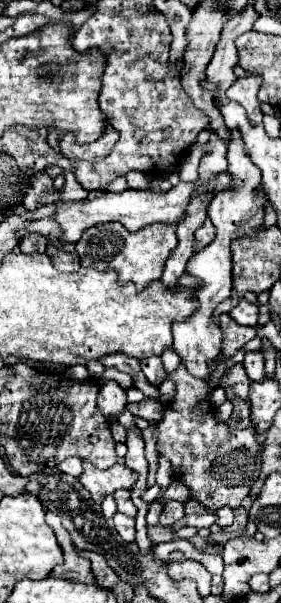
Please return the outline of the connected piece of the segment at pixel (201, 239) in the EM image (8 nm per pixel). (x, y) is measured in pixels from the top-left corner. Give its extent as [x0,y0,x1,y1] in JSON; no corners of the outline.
[196,220,214,250]

